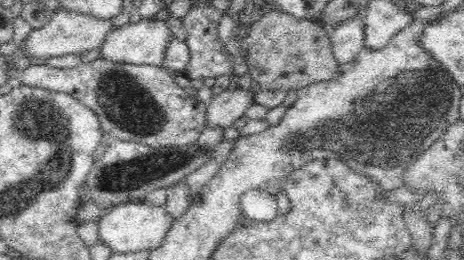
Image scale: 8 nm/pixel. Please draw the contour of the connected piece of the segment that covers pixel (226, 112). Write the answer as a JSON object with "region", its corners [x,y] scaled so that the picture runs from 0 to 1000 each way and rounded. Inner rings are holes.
{"region":[[[515,335],[483,346],[446,408],[446,488],[487,492],[513,465],[547,400],[550,369],[539,346]]]}

